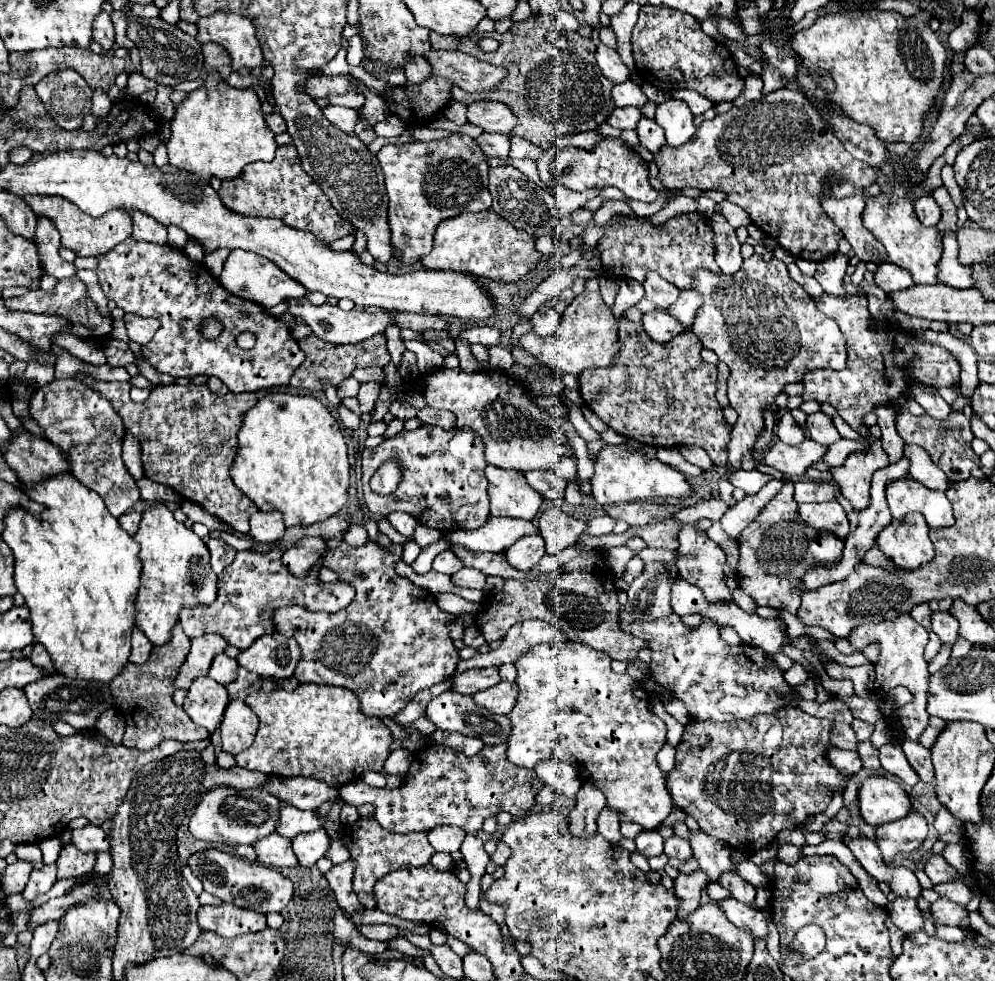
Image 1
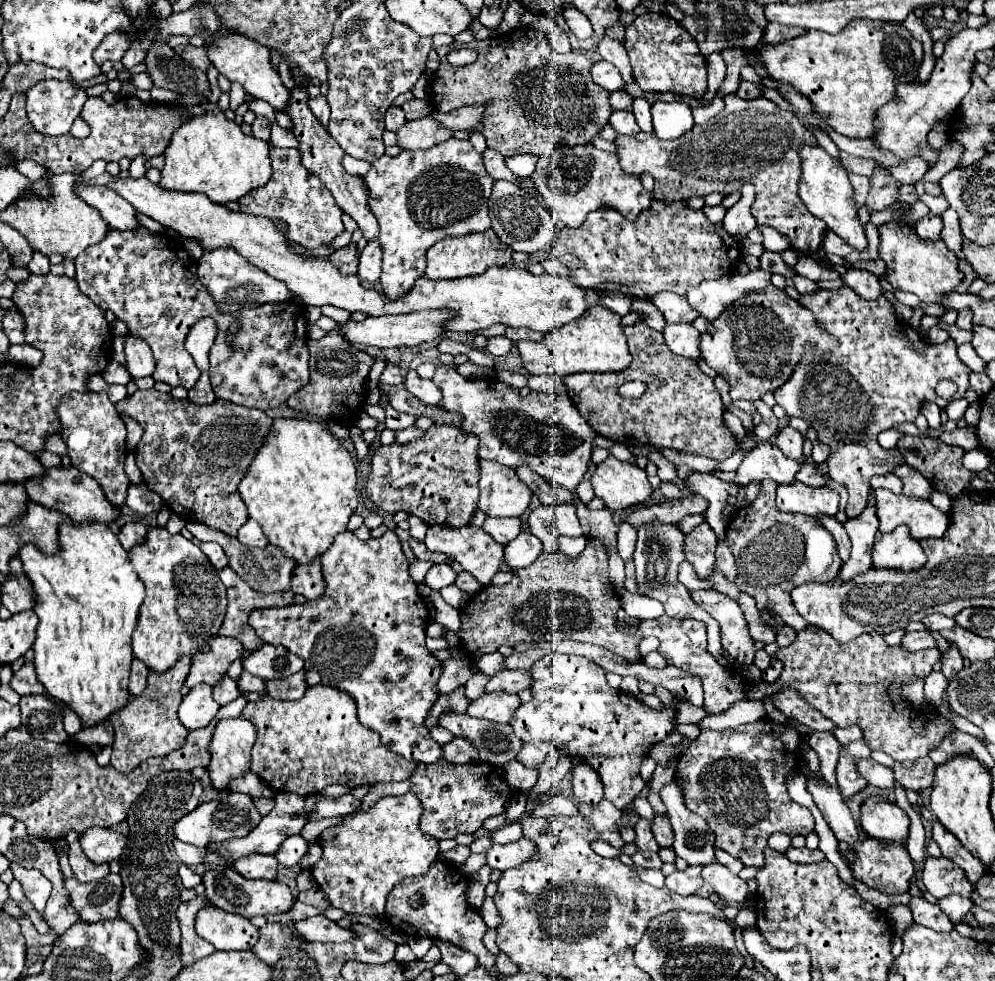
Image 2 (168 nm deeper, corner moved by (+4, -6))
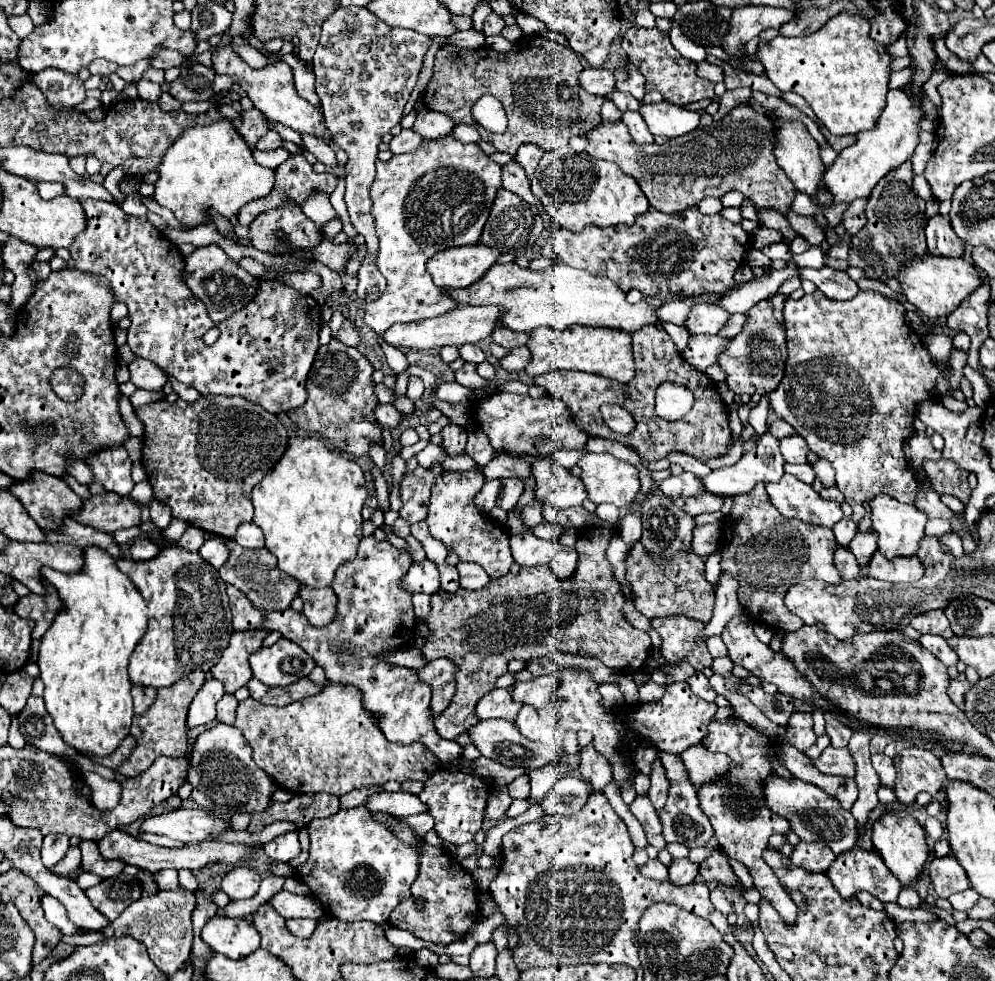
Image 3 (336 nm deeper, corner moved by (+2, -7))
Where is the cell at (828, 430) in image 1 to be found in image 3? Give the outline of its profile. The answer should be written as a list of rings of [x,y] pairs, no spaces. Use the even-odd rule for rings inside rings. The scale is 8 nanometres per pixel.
[[[818,458],[812,468],[814,468],[816,476],[824,482],[824,486],[832,486],[834,484],[834,470],[832,470],[830,462],[826,462],[826,458]]]

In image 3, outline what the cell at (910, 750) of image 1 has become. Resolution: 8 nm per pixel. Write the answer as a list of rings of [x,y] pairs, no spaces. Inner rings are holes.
[[[908,746],[894,758],[896,768],[896,798],[902,804],[912,804],[918,792],[936,794],[944,782],[946,774],[940,758],[924,748]]]

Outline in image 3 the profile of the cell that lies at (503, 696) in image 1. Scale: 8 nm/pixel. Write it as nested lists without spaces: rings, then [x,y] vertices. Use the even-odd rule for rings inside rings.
[[[494,688],[476,704],[476,716],[480,720],[486,720],[486,718],[514,720],[520,708],[522,704],[512,698],[510,688]]]

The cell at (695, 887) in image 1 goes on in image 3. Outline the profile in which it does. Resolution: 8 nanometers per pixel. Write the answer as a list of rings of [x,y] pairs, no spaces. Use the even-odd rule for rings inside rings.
[[[684,858],[684,860],[674,860],[668,870],[670,870],[670,882],[672,882],[674,886],[692,884],[692,882],[696,880],[696,876],[698,876],[698,864],[690,862],[688,858]]]

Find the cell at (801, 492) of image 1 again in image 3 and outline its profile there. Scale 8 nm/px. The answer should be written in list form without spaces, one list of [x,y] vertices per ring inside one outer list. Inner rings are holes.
[[[784,474],[780,482],[766,484],[766,492],[782,516],[828,528],[842,520],[842,510],[836,500],[824,500],[810,484],[804,484],[796,476]]]

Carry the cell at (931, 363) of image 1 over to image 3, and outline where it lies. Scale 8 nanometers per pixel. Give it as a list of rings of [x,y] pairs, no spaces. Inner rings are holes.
[[[860,290],[852,300],[846,302],[830,300],[822,296],[822,292],[814,292],[804,294],[800,300],[786,298],[784,304],[788,360],[782,382],[770,394],[770,406],[782,420],[794,426],[794,430],[808,442],[816,456],[826,458],[832,464],[836,472],[836,486],[852,506],[852,520],[856,524],[864,516],[862,502],[872,500],[878,494],[914,504],[914,488],[918,488],[918,482],[904,458],[902,446],[904,440],[914,432],[916,406],[928,398],[944,398],[936,390],[938,376],[948,376],[950,388],[946,396],[952,396],[964,378],[962,370],[966,366],[968,352],[952,348],[948,364],[938,364],[924,348],[922,338],[906,324],[904,312],[906,310],[898,300],[890,300],[874,290]]]

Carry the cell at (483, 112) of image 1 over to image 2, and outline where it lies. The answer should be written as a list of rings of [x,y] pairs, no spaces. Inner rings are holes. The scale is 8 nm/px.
[[[470,105],[470,107],[460,107],[452,113],[440,113],[440,111],[432,111],[432,117],[450,131],[462,131],[462,129],[476,129],[478,123],[482,121],[480,117],[484,115],[484,107],[478,105]]]

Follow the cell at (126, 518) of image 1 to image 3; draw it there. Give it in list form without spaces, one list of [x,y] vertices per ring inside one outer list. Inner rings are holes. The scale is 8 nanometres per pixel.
[[[138,538],[132,546],[130,546],[130,556],[134,560],[150,560],[152,556],[156,556],[160,552],[160,548],[150,540],[150,538]]]

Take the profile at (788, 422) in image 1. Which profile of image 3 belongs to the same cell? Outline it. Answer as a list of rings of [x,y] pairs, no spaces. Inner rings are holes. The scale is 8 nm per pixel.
[[[794,434],[794,436],[788,436],[788,438],[780,440],[780,452],[782,452],[782,456],[784,456],[786,462],[802,464],[802,462],[806,462],[808,444],[802,440],[802,436]]]

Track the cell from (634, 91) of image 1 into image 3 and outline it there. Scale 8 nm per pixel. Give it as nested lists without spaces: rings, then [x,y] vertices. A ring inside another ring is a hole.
[[[618,90],[612,92],[610,98],[612,98],[612,102],[616,104],[616,108],[618,108],[620,112],[626,112],[626,110],[638,110],[638,108],[640,108],[640,102],[634,100],[634,96],[622,94],[622,92],[618,92]]]

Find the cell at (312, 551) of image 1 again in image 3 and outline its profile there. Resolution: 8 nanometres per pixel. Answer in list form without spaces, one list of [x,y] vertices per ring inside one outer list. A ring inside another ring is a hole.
[[[300,588],[300,598],[304,600],[304,616],[314,626],[326,626],[336,612],[336,594],[332,588]]]

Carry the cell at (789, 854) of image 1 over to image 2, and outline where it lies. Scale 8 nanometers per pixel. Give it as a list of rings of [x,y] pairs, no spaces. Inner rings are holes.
[[[790,847],[788,851],[786,851],[786,857],[790,859],[790,861],[794,861],[794,863],[818,863],[818,861],[822,861],[824,859],[824,853],[820,851],[820,849],[816,849],[816,851],[810,851],[810,849],[794,849],[794,847]]]

